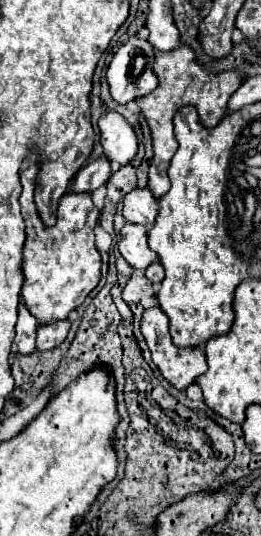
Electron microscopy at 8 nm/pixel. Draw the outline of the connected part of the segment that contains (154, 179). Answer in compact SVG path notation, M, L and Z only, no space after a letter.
M182 44L176 50L156 52L154 72L158 76L158 86L150 94L142 96L138 100L138 104L140 104L144 118L150 124L152 146L154 146L154 158L152 158L150 170L148 170L148 186L152 190L152 194L156 198L160 198L170 188L166 170L170 166L172 148L176 148L176 138L174 138L174 130L172 130L174 112L186 104L192 104L192 106L196 106L202 124L214 128L220 122L220 118L228 112L228 100L238 90L238 86L244 82L244 76L238 70L226 70L226 72L218 72L218 74L210 72L196 60L194 50L188 44Z

